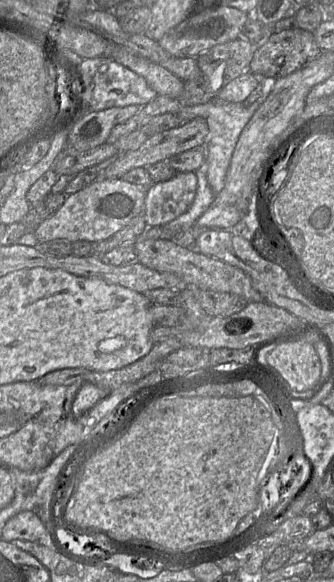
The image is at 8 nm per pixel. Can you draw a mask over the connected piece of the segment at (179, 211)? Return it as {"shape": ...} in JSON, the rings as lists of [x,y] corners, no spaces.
{"shape":[[[177,172],[170,180],[154,183],[146,189],[146,224],[160,226],[178,218],[190,208],[196,189],[195,172]]]}

